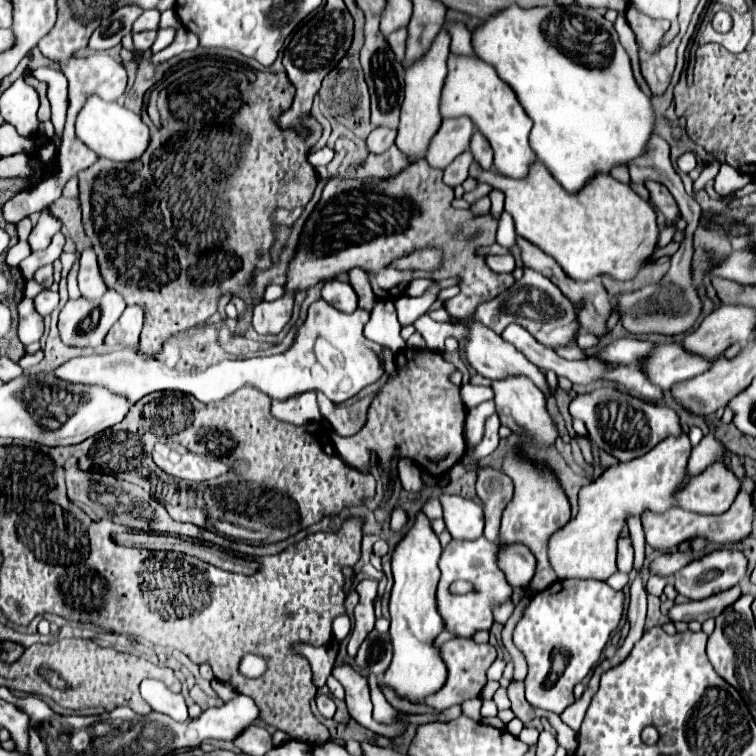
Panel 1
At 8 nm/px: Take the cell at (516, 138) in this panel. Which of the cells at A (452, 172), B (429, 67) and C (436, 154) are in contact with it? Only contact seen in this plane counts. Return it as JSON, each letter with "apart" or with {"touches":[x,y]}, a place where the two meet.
{"A":"apart","B":{"touches":[444,86]},"C":{"touches":[462,116]}}

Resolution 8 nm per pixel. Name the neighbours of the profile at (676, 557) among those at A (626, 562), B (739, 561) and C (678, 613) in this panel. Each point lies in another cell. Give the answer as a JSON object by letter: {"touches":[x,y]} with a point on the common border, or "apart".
{"A":"apart","B":{"touches":[681,568]},"C":"apart"}

